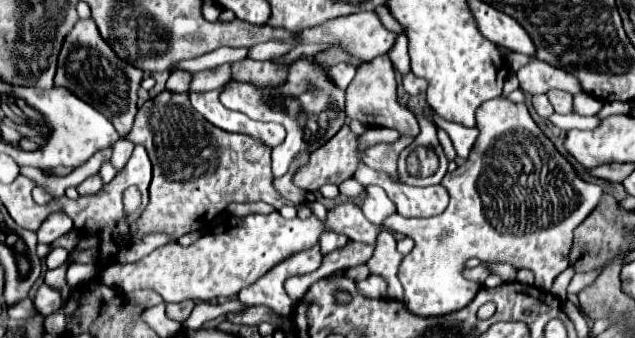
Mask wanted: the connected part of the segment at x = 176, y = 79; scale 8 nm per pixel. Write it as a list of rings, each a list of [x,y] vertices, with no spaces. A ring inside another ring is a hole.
[[[174,70],[171,72],[165,87],[167,90],[174,93],[185,92],[189,88],[191,79],[191,73],[183,70]]]

